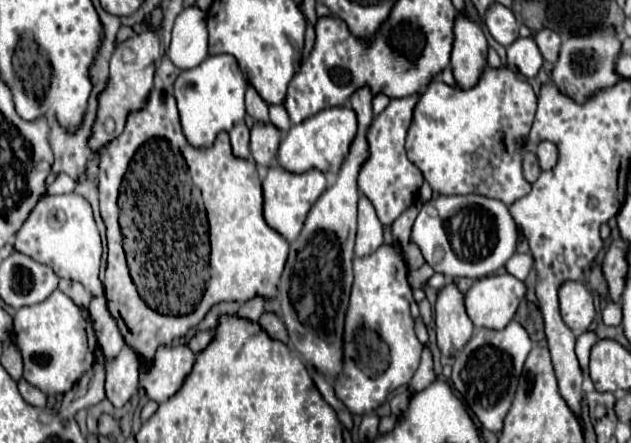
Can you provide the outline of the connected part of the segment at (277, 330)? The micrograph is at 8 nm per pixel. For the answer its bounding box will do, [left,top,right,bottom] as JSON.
[259,313,289,343]

